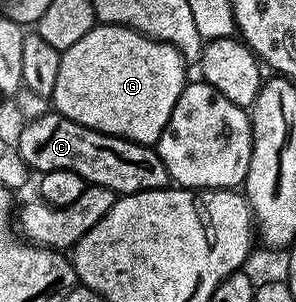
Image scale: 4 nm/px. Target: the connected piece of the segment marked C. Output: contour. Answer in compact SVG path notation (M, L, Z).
M54 111L47 112L41 118L26 122L23 127L19 137L17 136L19 154L21 159L25 159L28 170L35 172L36 169L36 174L42 175L49 171L73 171L77 175L81 175L81 179L88 185L100 185L113 191L116 195L168 188L169 178L165 171L165 163L161 163L158 152L152 146L90 129Z

